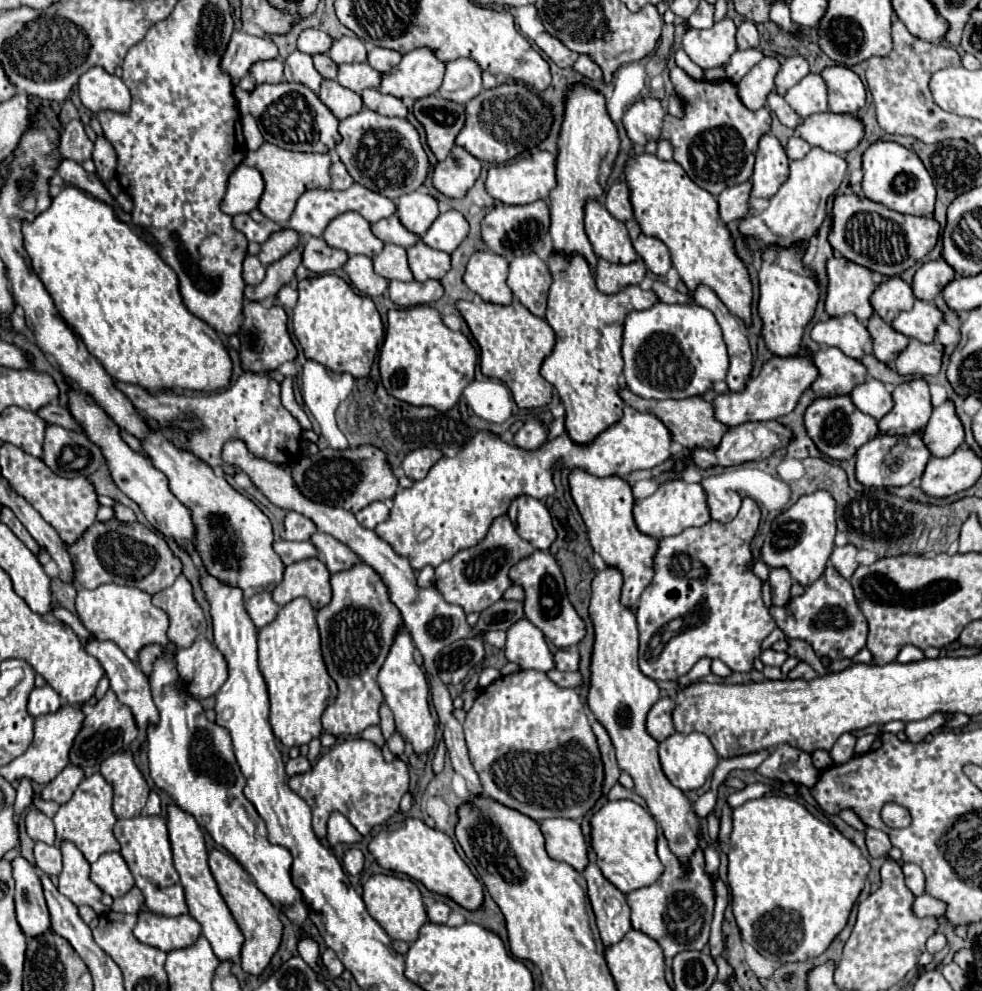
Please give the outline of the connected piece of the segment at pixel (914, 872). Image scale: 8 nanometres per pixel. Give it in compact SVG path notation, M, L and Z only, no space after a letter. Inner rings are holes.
M902 863L902 871L904 871L906 887L914 895L922 895L924 893L924 873L922 873L922 869L914 863Z

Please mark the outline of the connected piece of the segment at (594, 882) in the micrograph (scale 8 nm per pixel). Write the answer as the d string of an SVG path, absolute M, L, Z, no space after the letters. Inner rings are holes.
M590 851L590 865L584 869L584 879L588 883L588 897L596 913L596 923L604 947L612 947L632 929L630 907L620 889L616 889L596 867L594 853Z

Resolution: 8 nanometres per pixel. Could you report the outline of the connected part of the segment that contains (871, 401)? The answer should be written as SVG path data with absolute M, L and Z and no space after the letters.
M868 377L862 385L856 385L852 389L850 397L862 413L872 415L876 421L880 421L894 407L892 395L886 391L884 383L878 379L872 379L872 377Z

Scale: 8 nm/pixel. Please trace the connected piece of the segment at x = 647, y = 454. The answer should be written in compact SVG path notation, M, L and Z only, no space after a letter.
M630 405L624 407L622 419L610 429L606 429L604 433L600 433L590 447L576 445L568 439L568 435L562 435L542 445L540 449L524 451L500 441L500 437L488 431L480 431L474 437L474 441L470 441L470 445L466 445L466 449L462 449L456 457L444 457L442 461L438 461L438 465L434 465L434 469L430 469L426 479L416 481L410 489L402 489L394 497L390 517L384 523L376 525L374 531L380 539L390 543L398 555L406 557L412 569L422 569L426 565L438 567L442 561L450 559L454 553L480 543L490 527L490 521L498 515L504 515L508 511L510 501L516 499L518 495L530 495L534 499L552 496L556 490L552 480L553 474L563 467L570 467L570 469L582 467L596 477L608 477L608 475L626 477L632 471L652 469L656 465L662 465L670 455L672 455L672 433L668 431L668 427L656 415L640 413Z

